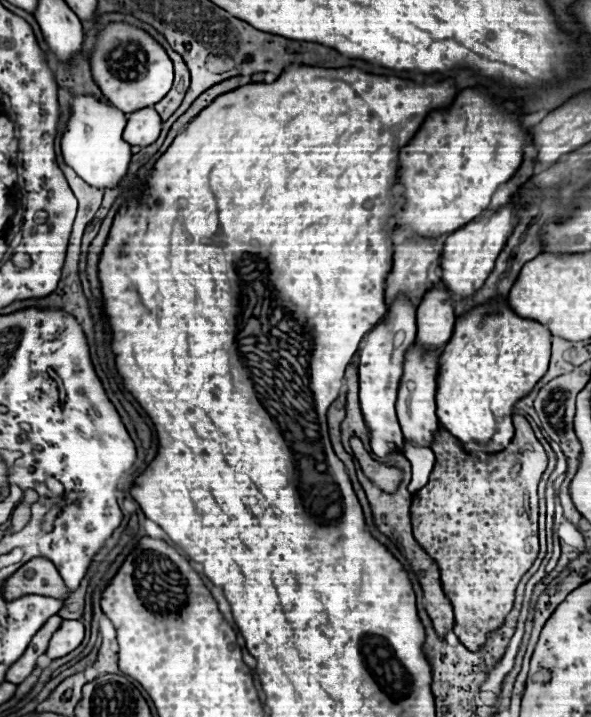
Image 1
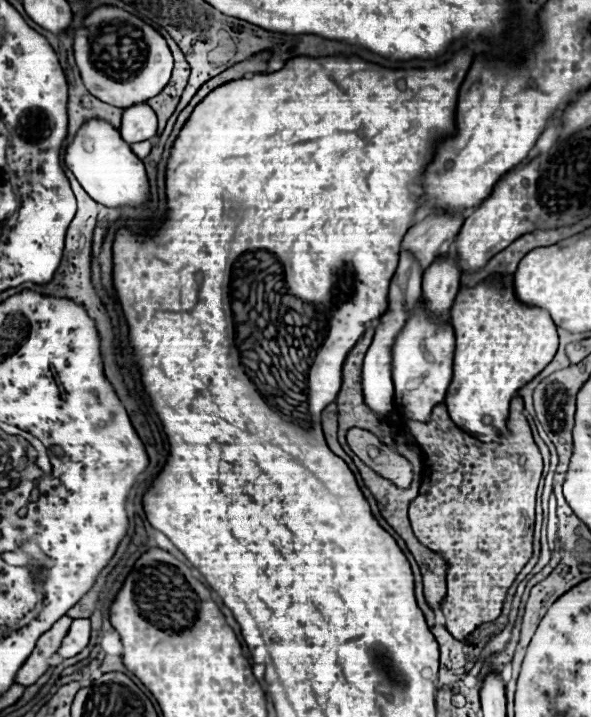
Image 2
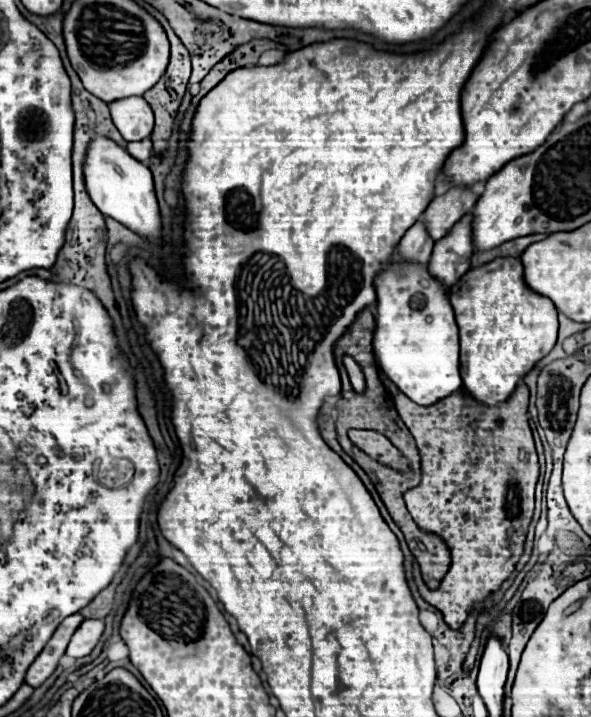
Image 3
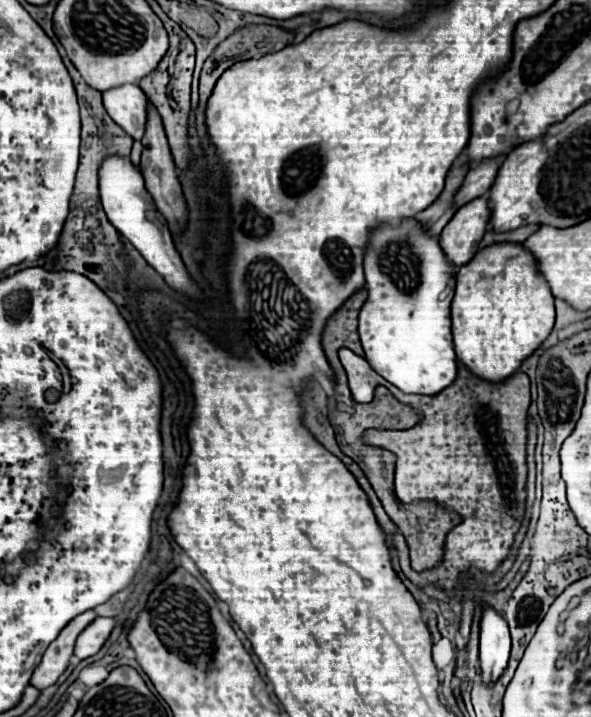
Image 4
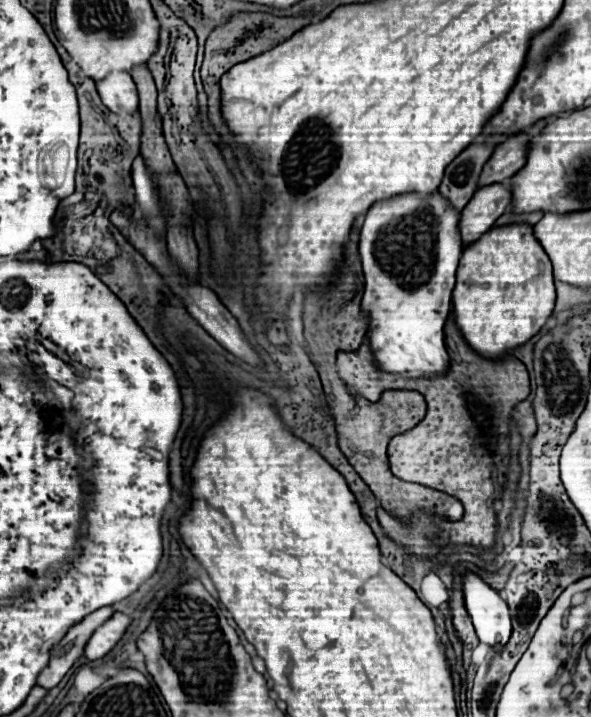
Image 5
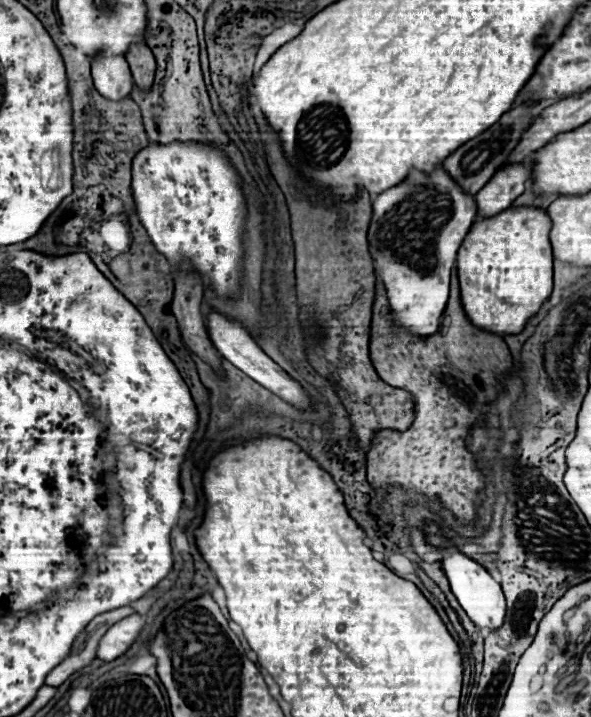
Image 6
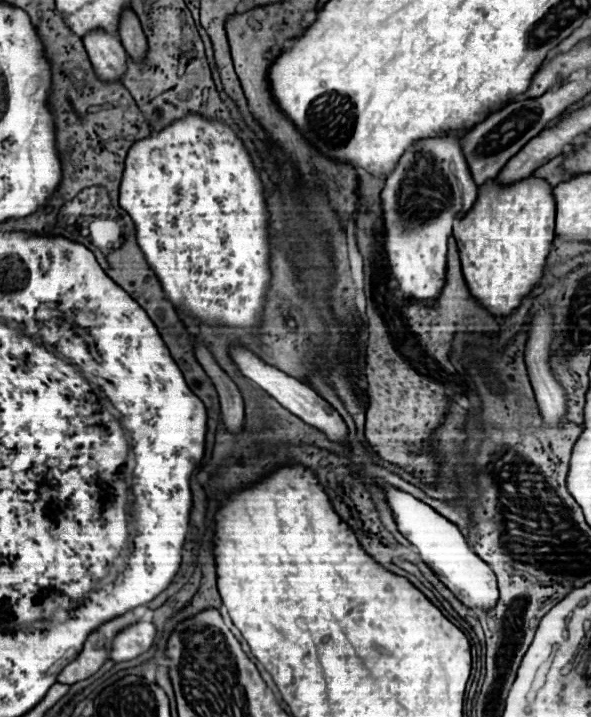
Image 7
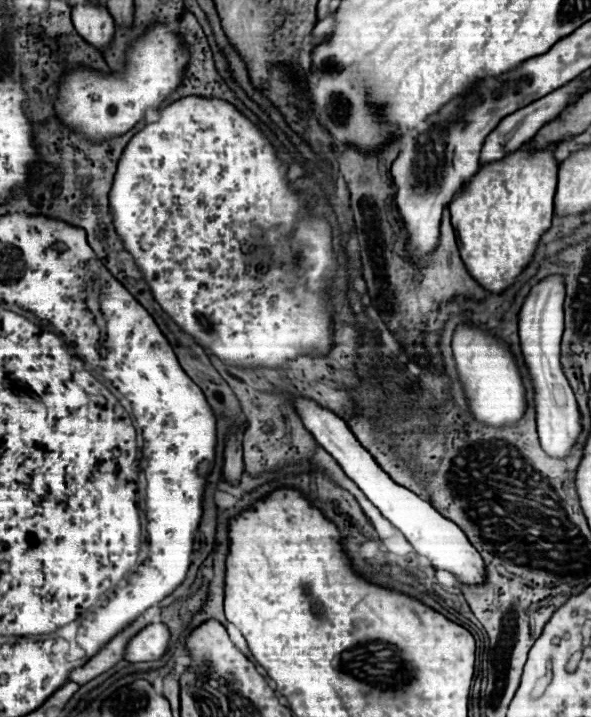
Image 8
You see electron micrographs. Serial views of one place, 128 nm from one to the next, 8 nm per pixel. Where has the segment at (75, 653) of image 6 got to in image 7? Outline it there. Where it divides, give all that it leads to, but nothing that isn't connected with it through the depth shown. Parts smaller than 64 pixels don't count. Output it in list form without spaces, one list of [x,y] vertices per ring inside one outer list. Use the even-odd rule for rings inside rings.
[[[138,606],[136,610],[130,610],[128,614],[122,614],[120,618],[112,618],[112,622],[106,622],[104,626],[98,626],[96,632],[92,632],[86,642],[82,652],[76,656],[76,660],[72,660],[60,674],[58,680],[60,684],[74,684],[78,680],[84,680],[88,676],[92,676],[106,660],[108,660],[108,650],[110,650],[110,642],[112,638],[126,626],[142,620],[146,616],[146,608]]]

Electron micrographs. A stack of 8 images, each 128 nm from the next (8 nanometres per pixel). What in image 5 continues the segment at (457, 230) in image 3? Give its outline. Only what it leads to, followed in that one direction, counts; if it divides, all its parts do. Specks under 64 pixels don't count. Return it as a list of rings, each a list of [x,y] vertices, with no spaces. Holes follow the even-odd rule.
[[[502,184],[480,188],[472,202],[460,214],[460,236],[462,248],[474,244],[484,232],[492,228],[496,218],[500,218],[510,206],[510,190]]]

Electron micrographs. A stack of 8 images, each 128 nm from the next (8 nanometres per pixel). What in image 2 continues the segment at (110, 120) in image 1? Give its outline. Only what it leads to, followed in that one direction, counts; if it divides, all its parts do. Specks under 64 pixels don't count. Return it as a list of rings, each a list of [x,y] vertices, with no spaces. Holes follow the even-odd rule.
[[[90,118],[66,148],[64,164],[82,188],[102,206],[142,206],[148,202],[148,180],[142,160],[120,138],[120,132],[100,118]]]

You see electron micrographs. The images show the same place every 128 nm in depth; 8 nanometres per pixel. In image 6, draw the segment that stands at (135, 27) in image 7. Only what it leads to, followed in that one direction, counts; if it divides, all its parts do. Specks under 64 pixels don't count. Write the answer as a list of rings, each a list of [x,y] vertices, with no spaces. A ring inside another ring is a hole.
[[[132,44],[132,48],[126,54],[126,60],[130,64],[134,84],[140,90],[150,90],[154,82],[154,70],[156,70],[156,62],[150,48],[146,44]]]

